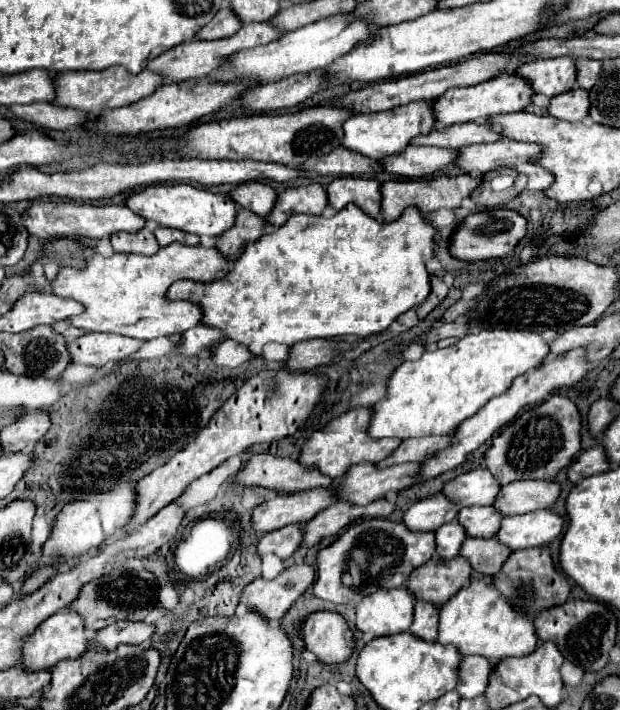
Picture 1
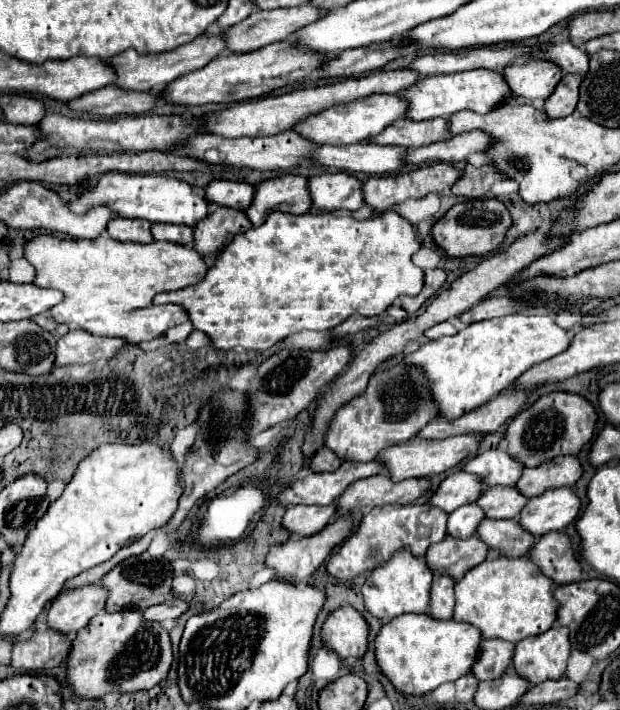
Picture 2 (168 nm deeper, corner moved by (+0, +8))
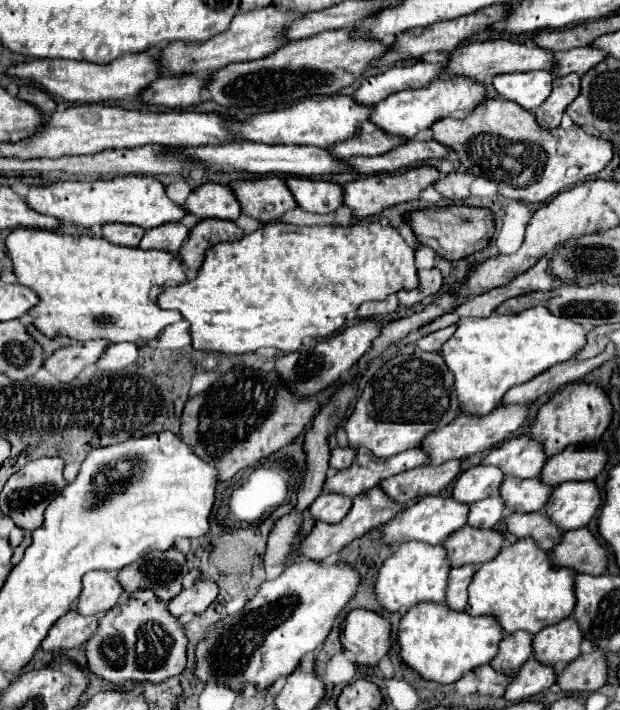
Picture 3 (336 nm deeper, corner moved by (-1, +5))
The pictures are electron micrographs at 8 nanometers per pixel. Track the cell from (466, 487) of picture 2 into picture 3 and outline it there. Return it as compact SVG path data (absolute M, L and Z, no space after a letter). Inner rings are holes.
M475 466L463 472L453 488L453 498L465 504L479 502L493 494L499 494L499 486L505 480L501 468L495 466Z

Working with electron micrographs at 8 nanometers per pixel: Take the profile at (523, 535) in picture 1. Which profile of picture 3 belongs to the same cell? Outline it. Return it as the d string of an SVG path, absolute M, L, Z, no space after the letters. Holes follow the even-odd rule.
M593 480L559 484L545 512L565 530L583 528L591 522L601 506L601 492Z

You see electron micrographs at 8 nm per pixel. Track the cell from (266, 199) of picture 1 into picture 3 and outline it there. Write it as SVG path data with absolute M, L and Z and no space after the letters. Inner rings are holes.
M207 182L195 188L183 208L197 218L221 218L221 220L237 220L241 210L237 198L233 196L229 186Z

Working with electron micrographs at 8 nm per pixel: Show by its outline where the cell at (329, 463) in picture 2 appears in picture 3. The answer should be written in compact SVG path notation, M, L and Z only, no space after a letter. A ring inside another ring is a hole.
M345 446L345 448L335 448L331 452L331 460L329 460L329 466L335 468L335 470L343 470L343 468L349 468L353 458L357 454L357 448L351 448L351 446Z

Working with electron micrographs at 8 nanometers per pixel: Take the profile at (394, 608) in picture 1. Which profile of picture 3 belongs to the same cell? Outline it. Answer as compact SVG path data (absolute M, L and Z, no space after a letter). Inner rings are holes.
M401 542L393 556L385 560L385 564L379 570L375 592L379 598L379 604L389 612L401 612L405 614L411 606L419 602L445 602L445 590L447 580L451 572L451 562L447 560L447 550L443 544L425 544L425 542Z

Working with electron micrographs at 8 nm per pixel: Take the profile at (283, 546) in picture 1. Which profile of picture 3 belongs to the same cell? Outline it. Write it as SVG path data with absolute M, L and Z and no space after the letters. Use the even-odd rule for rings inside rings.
M325 492L325 494L317 496L317 500L309 508L309 512L315 520L327 522L327 524L337 524L347 516L351 506L353 506L353 498L343 496L343 494Z

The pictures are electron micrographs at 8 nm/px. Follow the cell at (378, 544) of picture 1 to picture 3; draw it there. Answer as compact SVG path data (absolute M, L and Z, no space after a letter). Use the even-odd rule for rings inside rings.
M425 496L417 504L405 508L393 520L389 520L387 524L381 526L383 540L387 544L399 544L405 540L421 540L427 544L441 544L455 530L459 530L461 526L467 524L467 516L469 516L469 504L457 502L451 496L447 496L447 498L445 496Z

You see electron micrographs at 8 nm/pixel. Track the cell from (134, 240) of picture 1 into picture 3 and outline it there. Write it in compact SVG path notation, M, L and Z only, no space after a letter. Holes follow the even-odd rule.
M105 224L103 226L103 238L119 244L119 246L137 246L143 236L143 228L131 226L131 224Z

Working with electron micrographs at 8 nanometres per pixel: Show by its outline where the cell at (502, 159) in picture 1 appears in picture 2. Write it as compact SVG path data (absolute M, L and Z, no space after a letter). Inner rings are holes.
M468 131L450 137L448 141L432 143L426 147L410 149L408 163L420 165L420 163L462 163L470 153L486 153L494 145L494 139L484 131Z

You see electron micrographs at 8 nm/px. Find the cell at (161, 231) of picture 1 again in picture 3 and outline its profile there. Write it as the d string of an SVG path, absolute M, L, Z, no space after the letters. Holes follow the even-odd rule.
M181 222L161 224L159 228L145 230L145 236L143 236L139 248L143 248L143 250L163 250L163 252L177 254L183 240L187 238L187 234L189 234L189 230Z

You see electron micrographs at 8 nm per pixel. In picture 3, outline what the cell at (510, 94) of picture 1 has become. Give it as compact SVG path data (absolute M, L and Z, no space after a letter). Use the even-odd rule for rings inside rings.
M463 78L433 80L427 88L403 90L387 96L385 100L373 106L369 122L373 122L379 130L389 132L391 136L413 138L415 134L419 134L421 130L427 130L433 122L441 118L447 118L447 116L465 118L483 98L485 98L485 88L475 80L463 80Z

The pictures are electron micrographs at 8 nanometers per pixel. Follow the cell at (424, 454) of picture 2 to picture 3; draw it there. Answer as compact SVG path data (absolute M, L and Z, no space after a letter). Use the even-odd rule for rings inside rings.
M511 404L505 408L501 406L501 408L497 408L497 412L491 412L489 416L459 414L451 424L431 432L423 440L423 450L429 454L433 464L443 464L445 460L451 460L451 458L467 458L479 450L489 450L495 444L499 444L501 440L505 440L505 436L509 436L511 432L515 432L523 426L529 406L531 404ZM503 428L505 428L505 432L503 432Z

